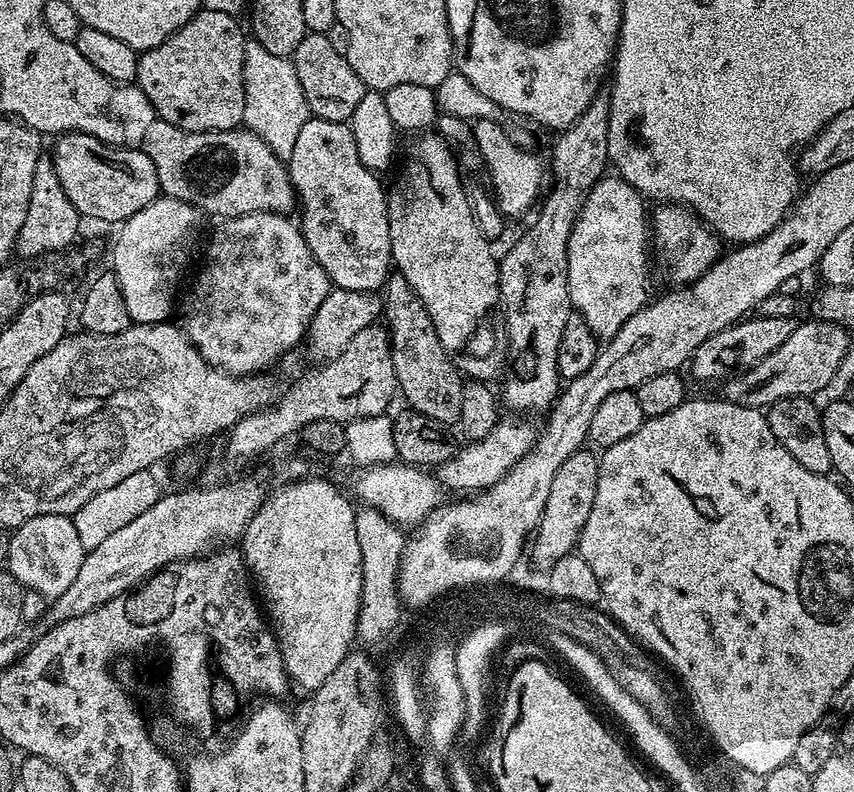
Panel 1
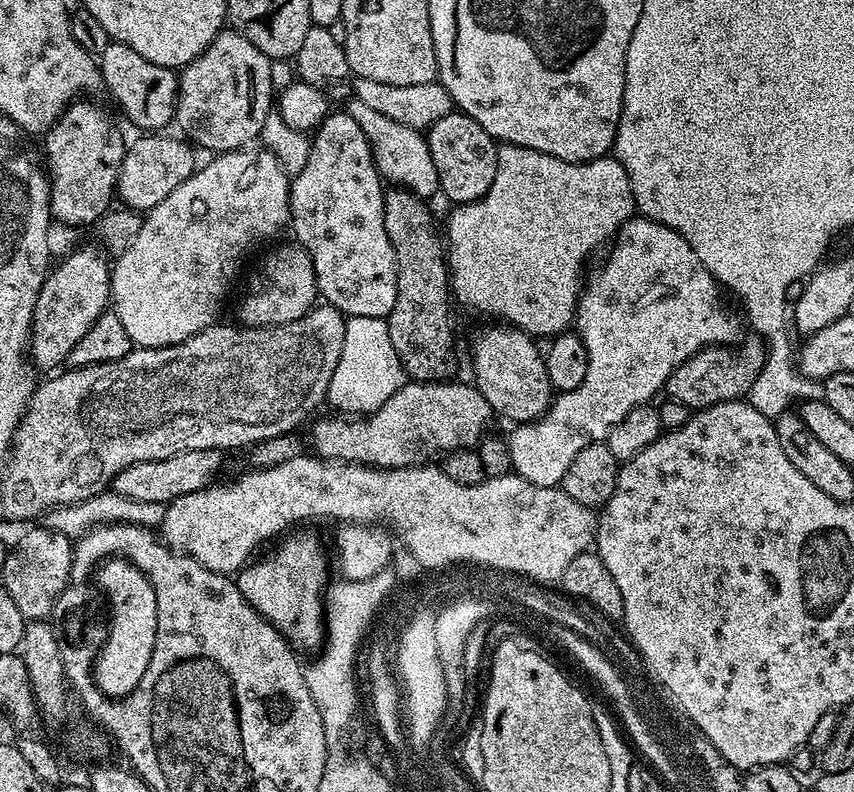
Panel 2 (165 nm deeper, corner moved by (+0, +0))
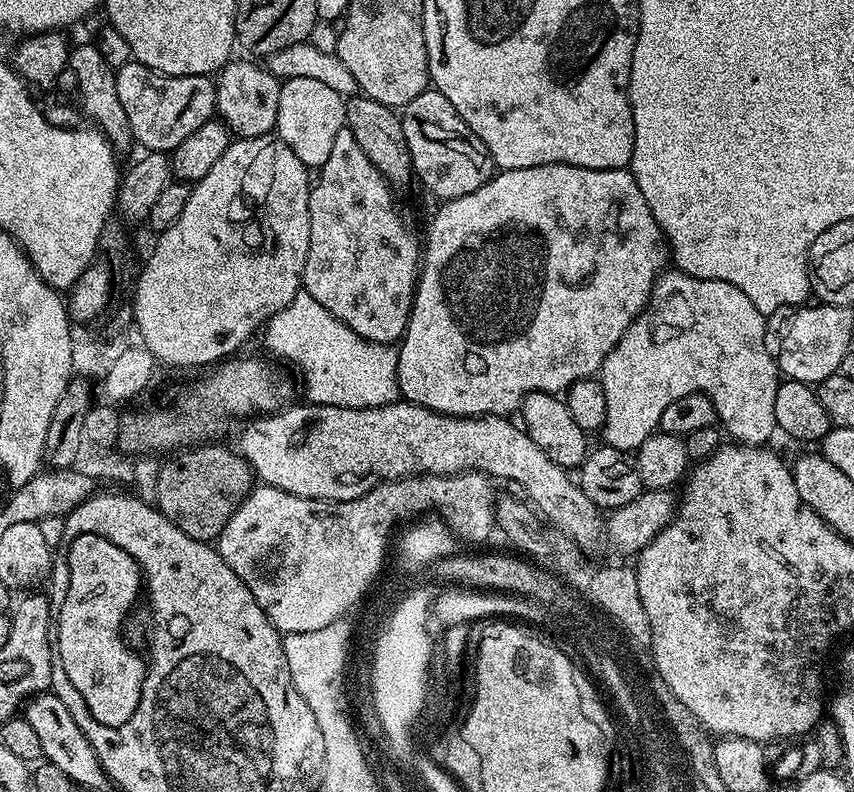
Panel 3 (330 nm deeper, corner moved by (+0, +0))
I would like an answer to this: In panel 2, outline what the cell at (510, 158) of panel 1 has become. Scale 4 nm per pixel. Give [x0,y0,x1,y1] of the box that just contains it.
[446,144,636,338]

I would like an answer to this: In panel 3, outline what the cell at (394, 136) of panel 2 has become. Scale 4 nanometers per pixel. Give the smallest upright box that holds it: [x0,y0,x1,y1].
[275,78,345,167]

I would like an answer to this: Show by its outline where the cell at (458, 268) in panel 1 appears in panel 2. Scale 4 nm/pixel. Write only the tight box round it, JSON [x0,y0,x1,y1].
[472,322,554,424]

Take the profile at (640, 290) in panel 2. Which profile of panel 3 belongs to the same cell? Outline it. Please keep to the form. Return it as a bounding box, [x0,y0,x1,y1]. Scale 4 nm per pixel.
[598,270,782,454]

